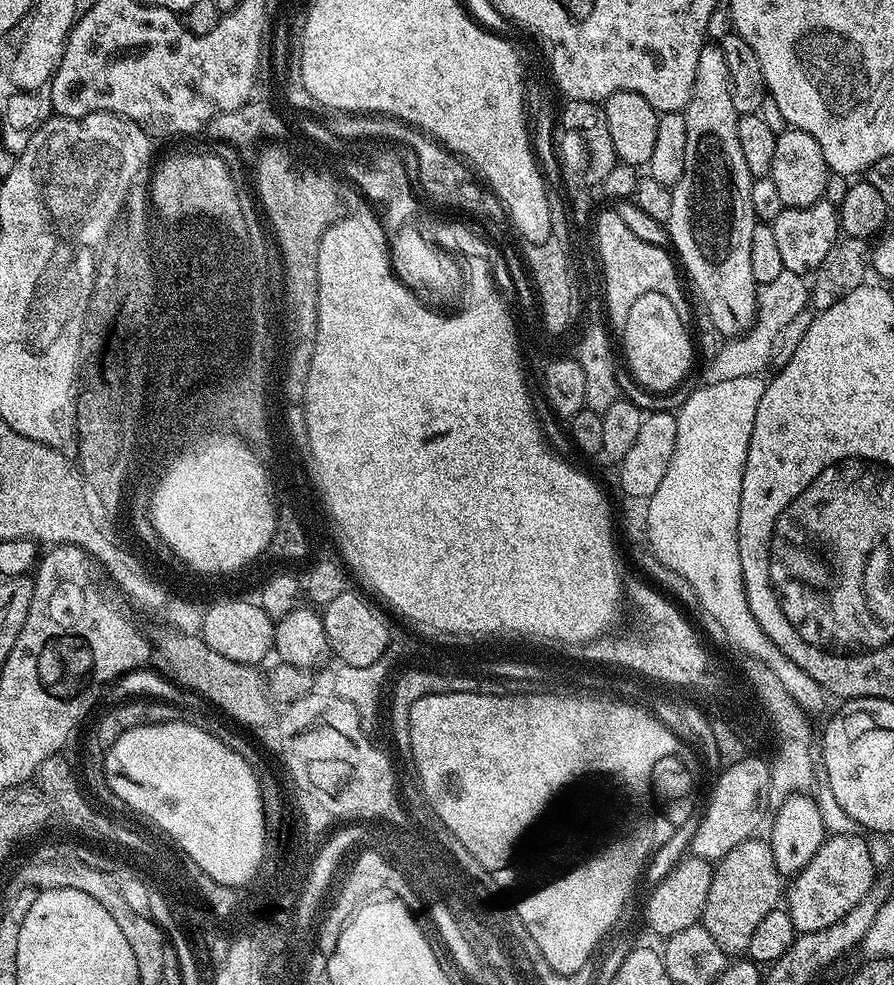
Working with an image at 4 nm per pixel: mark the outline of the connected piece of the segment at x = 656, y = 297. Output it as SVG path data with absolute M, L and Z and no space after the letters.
M642 294L642 298L638 298L635 302L627 305L624 316L624 356L622 352L622 360L628 363L628 368L632 371L632 376L644 388L649 388L652 392L668 392L671 388L676 388L688 376L688 371L692 368L692 340L688 337L689 325L682 319L678 318L678 310L674 310L674 302L670 302L670 298L666 298L662 294Z

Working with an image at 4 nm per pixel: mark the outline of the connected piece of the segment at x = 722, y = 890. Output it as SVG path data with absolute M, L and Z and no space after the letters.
M753 838L734 846L726 858L722 858L712 870L710 882L710 895L706 898L706 910L702 917L702 923L706 930L710 930L710 938L722 946L722 950L729 957L736 958L747 953L750 946L750 937L754 934L758 922L770 914L770 910L777 907L782 900L782 877L778 866L774 866L774 850L768 845L767 839Z

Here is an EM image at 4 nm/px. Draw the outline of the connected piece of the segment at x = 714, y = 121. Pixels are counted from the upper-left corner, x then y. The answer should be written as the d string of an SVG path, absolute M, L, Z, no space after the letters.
M708 42L695 58L692 93L683 110L686 118L686 170L672 189L672 205L666 231L672 239L671 247L683 271L686 276L688 271L693 286L700 291L700 296L708 307L708 316L712 319L713 326L724 338L741 337L750 332L756 320L758 285L754 270L750 270L750 237L754 235L754 226L758 222L754 214L754 202L750 202L754 178L750 174L750 166L746 166L746 158L742 158L742 146L738 146L740 116L734 110L734 101L730 95L730 70L726 67L726 54L719 43Z

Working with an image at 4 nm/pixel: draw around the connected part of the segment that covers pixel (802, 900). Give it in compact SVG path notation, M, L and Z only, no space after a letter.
M860 834L845 836L829 835L818 850L818 854L814 854L814 858L810 858L810 862L806 862L806 866L800 873L791 877L789 884L792 885L789 888L787 885L786 888L786 910L794 922L797 933L822 930L822 926L830 926L834 922L838 922L844 917L846 910L858 906L858 902L864 900L865 894L874 886L875 880L872 879L878 873L878 867L872 861L868 843L869 841Z

